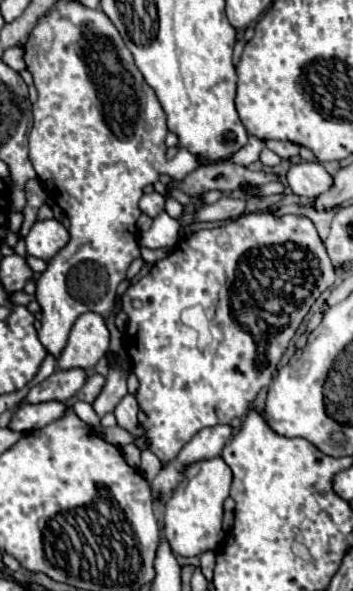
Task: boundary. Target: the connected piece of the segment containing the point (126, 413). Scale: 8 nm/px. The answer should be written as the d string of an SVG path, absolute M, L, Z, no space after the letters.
M127 393L127 395L119 401L119 405L115 407L113 413L115 413L115 417L117 417L117 425L123 427L123 429L127 429L127 431L135 437L137 447L145 449L143 431L141 431L141 427L137 425L137 411L139 411L139 407L137 407L137 399L135 399L133 395Z

